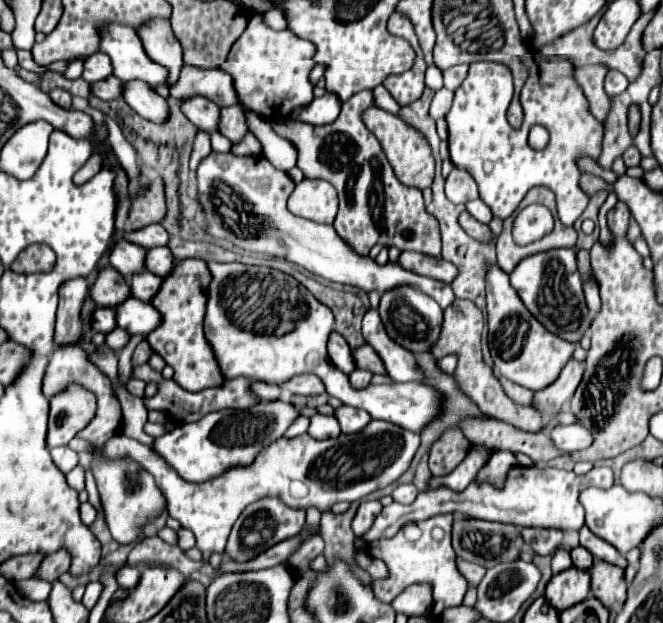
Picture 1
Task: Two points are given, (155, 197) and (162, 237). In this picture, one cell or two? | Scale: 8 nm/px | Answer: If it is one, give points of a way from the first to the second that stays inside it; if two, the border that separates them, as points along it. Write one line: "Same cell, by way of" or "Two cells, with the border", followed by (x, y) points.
Two cells, with the border (126, 229), (135, 231), (136, 229), (142, 229), (142, 227), (147, 227), (151, 224), (160, 224)

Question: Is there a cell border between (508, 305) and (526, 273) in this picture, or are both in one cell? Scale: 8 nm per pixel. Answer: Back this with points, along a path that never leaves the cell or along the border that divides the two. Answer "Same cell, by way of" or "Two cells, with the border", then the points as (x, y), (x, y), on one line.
Two cells, with the border (509, 274), (510, 285), (518, 293), (519, 300), (522, 300), (524, 307), (534, 315), (543, 325), (543, 328), (546, 328), (554, 335)

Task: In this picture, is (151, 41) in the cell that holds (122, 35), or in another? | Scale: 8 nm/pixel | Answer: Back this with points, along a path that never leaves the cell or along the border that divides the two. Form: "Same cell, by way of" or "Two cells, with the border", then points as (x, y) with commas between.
Two cells, with the border (136, 30), (146, 55), (155, 64), (162, 65), (163, 68), (167, 69), (166, 84)

